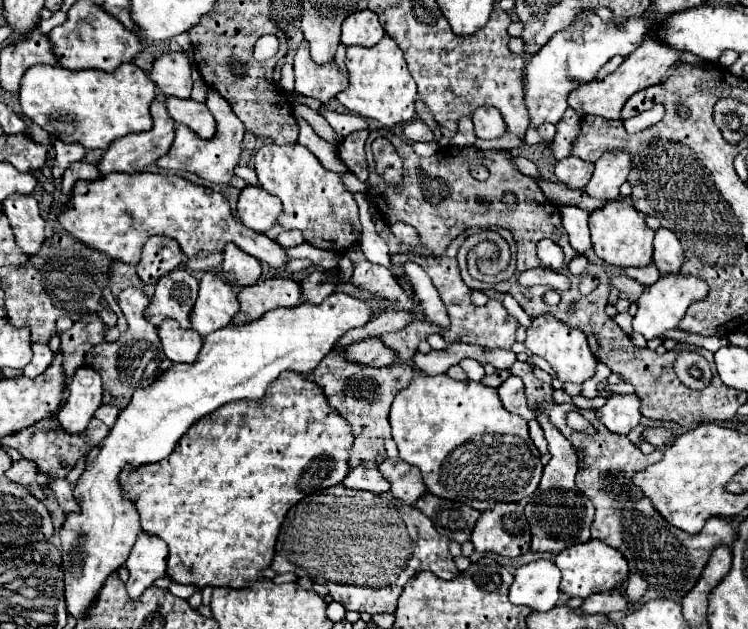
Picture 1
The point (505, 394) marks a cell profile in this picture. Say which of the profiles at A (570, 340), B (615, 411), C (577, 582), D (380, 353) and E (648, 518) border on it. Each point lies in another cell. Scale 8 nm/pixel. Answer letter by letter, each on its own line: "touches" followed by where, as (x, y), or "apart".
A: apart
B: apart
C: apart
D: apart
E: touches (524, 391)

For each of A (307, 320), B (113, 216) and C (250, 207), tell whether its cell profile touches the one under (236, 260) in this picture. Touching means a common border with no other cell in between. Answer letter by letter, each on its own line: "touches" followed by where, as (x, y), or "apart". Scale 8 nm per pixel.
A: apart
B: touches (241, 250)
C: apart

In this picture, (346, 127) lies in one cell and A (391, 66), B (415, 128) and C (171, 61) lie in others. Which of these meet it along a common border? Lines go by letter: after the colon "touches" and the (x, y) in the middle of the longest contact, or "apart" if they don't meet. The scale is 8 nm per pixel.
A: touches (359, 115)
B: apart
C: apart

